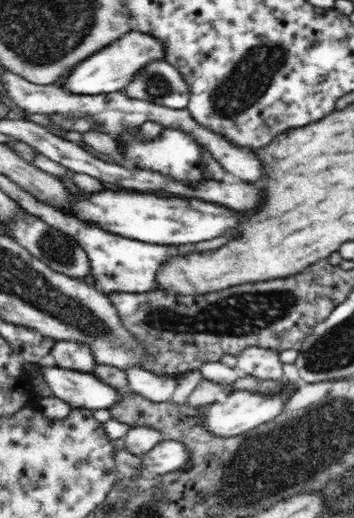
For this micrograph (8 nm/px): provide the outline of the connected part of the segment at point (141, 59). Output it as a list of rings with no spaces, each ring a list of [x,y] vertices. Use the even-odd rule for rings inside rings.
[[[133,29],[118,38],[110,46],[102,47],[92,56],[75,65],[68,73],[63,89],[76,95],[105,95],[110,92],[123,92],[130,81],[154,59],[164,59],[164,45],[153,36]]]

